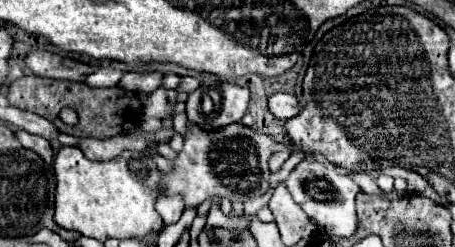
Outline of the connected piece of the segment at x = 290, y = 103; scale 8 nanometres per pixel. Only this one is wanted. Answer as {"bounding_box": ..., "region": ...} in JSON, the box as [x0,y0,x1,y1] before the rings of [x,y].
{"bounding_box":[269,93,301,121],"region":[[[289,93],[271,95],[269,97],[269,109],[275,115],[275,119],[279,119],[279,121],[287,121],[287,119],[295,117],[301,111],[297,97],[289,95]]]}

